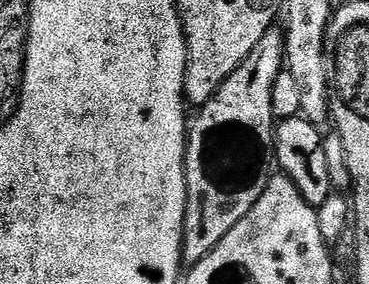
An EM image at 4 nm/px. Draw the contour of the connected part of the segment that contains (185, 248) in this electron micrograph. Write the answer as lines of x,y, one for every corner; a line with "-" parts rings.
272,26
267,29
258,46
254,47
250,55
243,60
235,71
222,83
215,95
205,105
199,108
198,117
194,117
188,132
187,155
184,160
186,171
186,219
182,227
182,255
184,265
191,267
196,265
226,235
230,235
230,227
240,222
258,203
262,191
266,191
266,183
274,175
275,160
275,128
276,118
273,115
273,89
274,79
285,68
284,37
285,30

